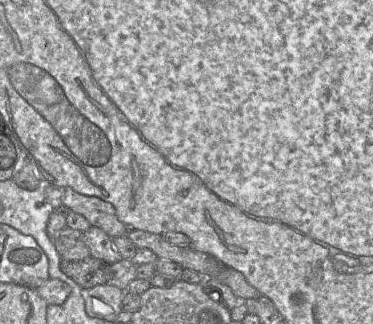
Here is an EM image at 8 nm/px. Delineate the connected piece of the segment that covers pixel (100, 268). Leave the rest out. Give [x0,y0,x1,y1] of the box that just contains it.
[60,256,109,290]

